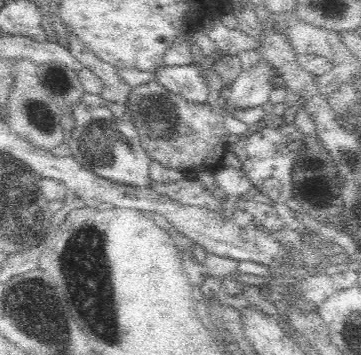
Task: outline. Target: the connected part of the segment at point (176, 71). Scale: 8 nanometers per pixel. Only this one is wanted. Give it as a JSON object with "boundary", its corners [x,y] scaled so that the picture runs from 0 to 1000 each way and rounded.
{"boundary":[[[543,180],[446,183],[424,200],[424,211],[435,234],[463,256],[521,276],[529,290],[571,290],[571,208]]]}

